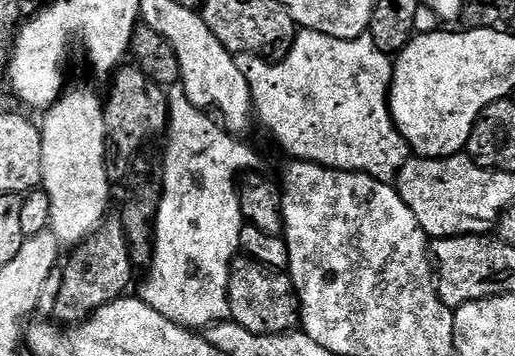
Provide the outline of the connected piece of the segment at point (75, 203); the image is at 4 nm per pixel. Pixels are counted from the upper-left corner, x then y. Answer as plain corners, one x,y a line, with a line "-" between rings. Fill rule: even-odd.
71,91
60,95
59,102
53,104
42,120
43,132
43,182
42,190
46,191
51,202
50,228
59,238
60,244
80,245
103,226
108,218
107,202
111,199
111,183
107,180
107,163
109,164
109,148
107,146
107,130
103,116
102,98
91,91

